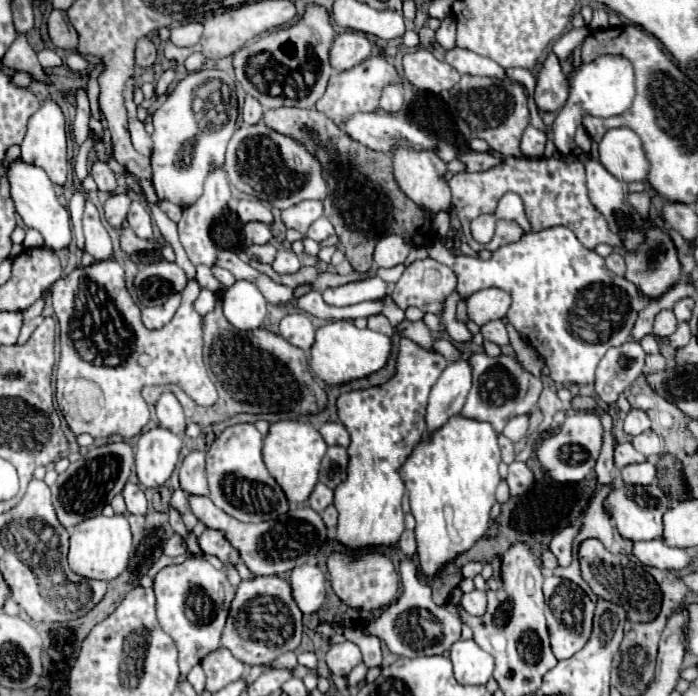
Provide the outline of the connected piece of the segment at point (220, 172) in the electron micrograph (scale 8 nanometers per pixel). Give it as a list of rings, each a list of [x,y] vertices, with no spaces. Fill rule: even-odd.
[[[214,169],[214,173],[210,173],[210,177],[206,179],[202,197],[200,197],[194,205],[190,205],[188,209],[184,209],[182,219],[178,221],[180,243],[182,243],[182,247],[186,249],[186,255],[188,255],[188,259],[190,259],[194,265],[208,265],[208,267],[214,267],[214,265],[216,265],[218,249],[214,247],[214,241],[212,241],[212,237],[210,237],[210,225],[212,225],[216,219],[222,217],[222,213],[224,213],[228,201],[230,201],[230,183],[228,183],[226,171],[224,171],[224,169]]]

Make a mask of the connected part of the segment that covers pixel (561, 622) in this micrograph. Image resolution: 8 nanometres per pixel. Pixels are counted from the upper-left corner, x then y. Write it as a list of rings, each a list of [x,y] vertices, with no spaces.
[[[546,577],[544,579],[544,599],[546,599],[546,619],[548,619],[548,633],[550,633],[550,643],[556,659],[568,659],[576,651],[580,651],[592,629],[592,617],[594,617],[594,603],[590,597],[584,593],[582,587],[576,583],[562,579],[562,577]]]

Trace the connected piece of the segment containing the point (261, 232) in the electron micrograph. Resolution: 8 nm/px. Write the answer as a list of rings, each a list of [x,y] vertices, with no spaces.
[[[246,223],[244,235],[246,235],[246,245],[262,245],[272,241],[272,231],[266,223]]]

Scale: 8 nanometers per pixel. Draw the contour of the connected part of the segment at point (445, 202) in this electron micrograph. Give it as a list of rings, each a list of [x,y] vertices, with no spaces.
[[[400,141],[394,151],[394,175],[402,191],[422,209],[428,209],[432,213],[438,211],[452,211],[452,193],[448,187],[448,181],[444,175],[448,173],[446,163],[436,153],[414,153],[406,141]]]

